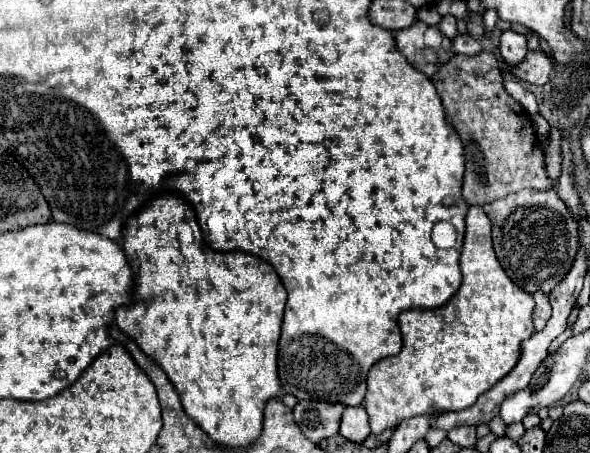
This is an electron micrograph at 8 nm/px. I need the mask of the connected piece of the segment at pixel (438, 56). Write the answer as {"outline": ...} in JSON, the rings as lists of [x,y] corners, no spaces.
{"outline":[[[423,21],[413,23],[411,27],[405,27],[403,31],[393,31],[395,35],[395,45],[399,49],[399,53],[423,75],[431,77],[433,73],[437,73],[441,69],[443,63],[447,63],[455,53],[451,49],[451,41],[447,37],[443,37],[441,49],[435,47],[427,47],[423,43],[423,33],[425,33],[427,25]]]}

